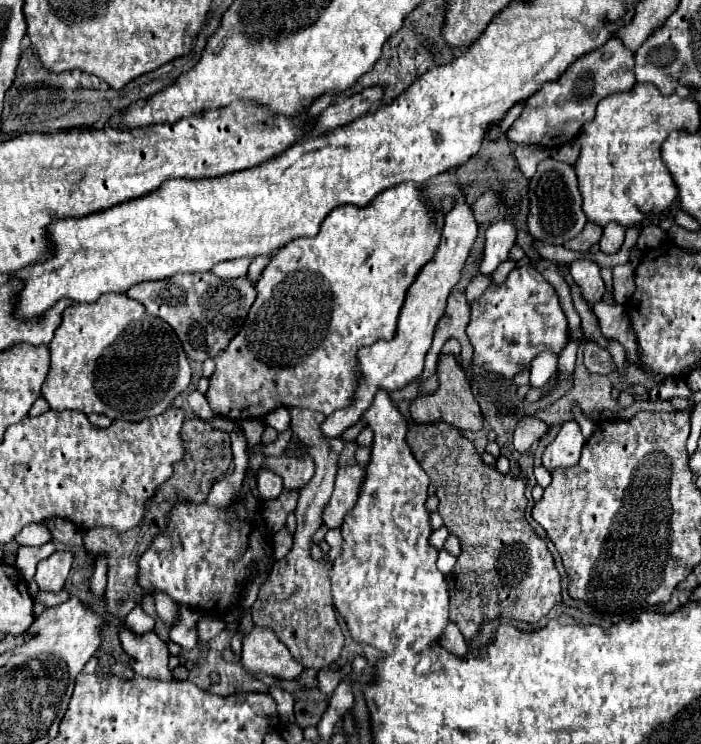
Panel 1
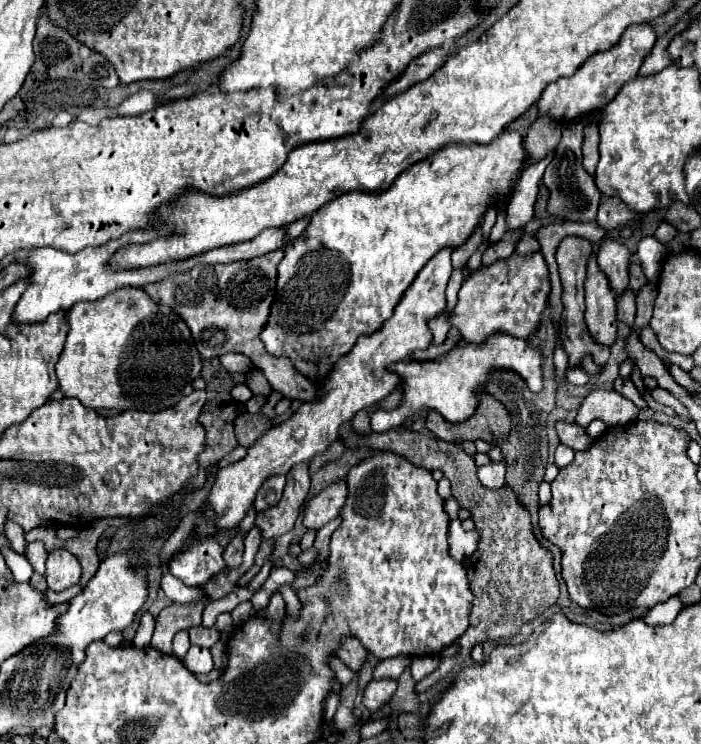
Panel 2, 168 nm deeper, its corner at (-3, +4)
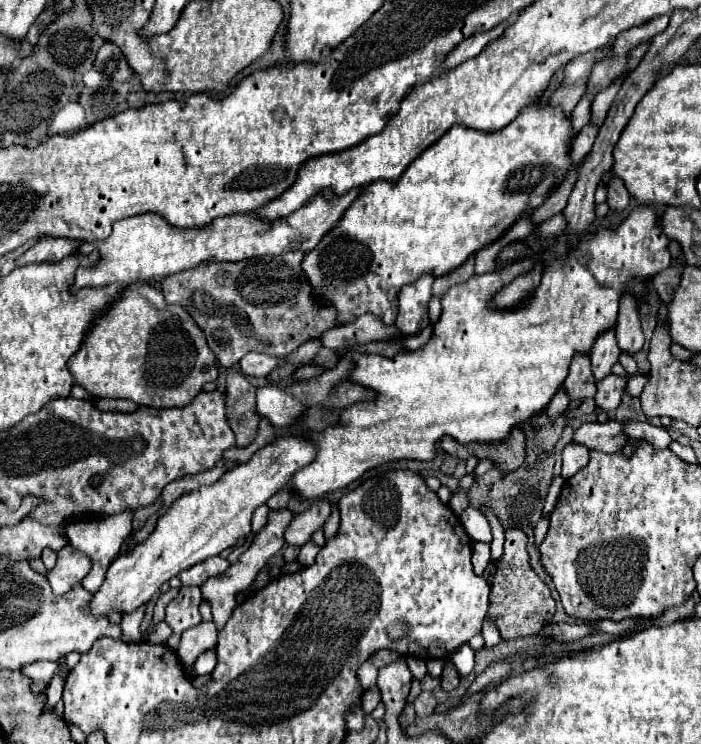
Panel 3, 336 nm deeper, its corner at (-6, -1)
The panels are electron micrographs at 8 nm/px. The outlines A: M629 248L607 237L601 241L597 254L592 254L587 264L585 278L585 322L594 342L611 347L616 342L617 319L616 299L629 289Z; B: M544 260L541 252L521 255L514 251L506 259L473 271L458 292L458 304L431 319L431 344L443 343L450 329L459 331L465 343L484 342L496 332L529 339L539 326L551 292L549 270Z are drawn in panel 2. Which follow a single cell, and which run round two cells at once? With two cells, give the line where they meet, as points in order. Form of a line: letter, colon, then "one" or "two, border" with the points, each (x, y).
A: two, border (597, 254), (597, 266), (605, 276), (615, 299)
B: one

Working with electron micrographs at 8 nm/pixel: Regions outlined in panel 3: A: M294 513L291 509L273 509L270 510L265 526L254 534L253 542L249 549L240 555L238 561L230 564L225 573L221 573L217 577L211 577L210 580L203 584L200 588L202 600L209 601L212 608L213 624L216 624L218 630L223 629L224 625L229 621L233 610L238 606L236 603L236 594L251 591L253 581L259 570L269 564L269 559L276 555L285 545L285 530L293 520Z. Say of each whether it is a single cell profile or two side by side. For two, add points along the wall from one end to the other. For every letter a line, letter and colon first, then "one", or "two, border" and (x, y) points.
A: one

